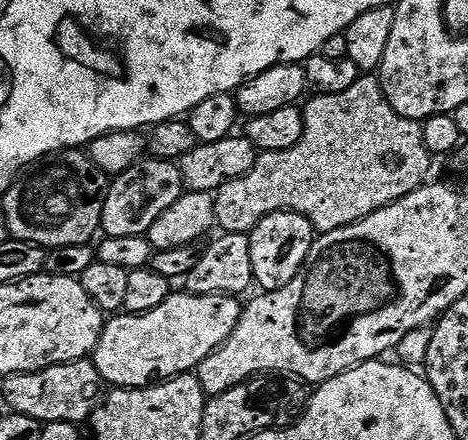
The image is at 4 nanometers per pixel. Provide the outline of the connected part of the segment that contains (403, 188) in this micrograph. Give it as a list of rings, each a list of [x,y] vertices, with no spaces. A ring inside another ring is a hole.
[[[361,77],[342,93],[317,94],[312,98],[316,99],[310,100],[308,107],[303,108],[304,136],[298,145],[257,154],[256,164],[250,173],[214,192],[216,227],[221,232],[248,235],[267,215],[279,211],[293,211],[306,217],[317,232],[337,231],[370,217],[378,209],[388,207],[424,186],[434,159],[424,144],[423,126],[415,119],[403,119],[388,104],[379,78]]]

